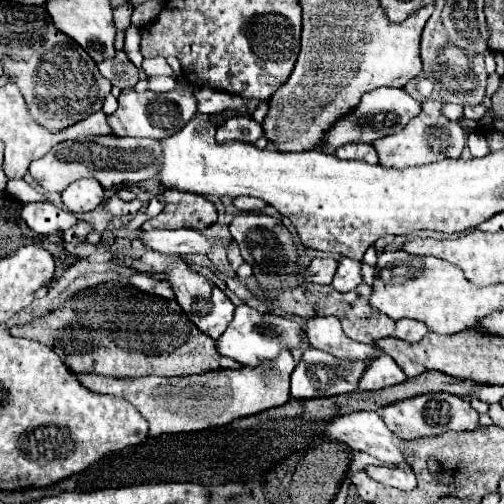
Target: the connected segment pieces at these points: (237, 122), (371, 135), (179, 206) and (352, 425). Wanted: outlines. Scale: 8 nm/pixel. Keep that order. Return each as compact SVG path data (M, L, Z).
M235 115L223 121L223 125L217 127L217 141L245 141L255 143L263 135L263 129L257 121L251 117Z
M381 87L375 91L369 91L361 97L359 105L353 111L343 115L337 123L331 125L331 129L325 131L325 137L317 149L323 153L335 153L339 147L349 145L349 143L357 143L357 141L373 143L377 139L393 135L393 133L401 131L407 125L407 121L413 119L413 115L419 115L419 107L421 107L421 103L415 101L411 95L407 95L403 89Z
M165 189L161 193L165 199L165 209L151 221L149 229L203 229L217 221L215 205L197 195L181 195L181 191Z
M359 411L335 419L325 435L337 439L351 449L369 453L385 465L407 463L401 451L401 439L385 425L375 411Z

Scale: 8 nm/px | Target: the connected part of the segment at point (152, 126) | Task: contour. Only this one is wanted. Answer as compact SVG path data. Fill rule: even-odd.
M181 83L177 89L169 93L153 93L153 91L127 91L119 95L119 107L113 115L109 115L109 125L117 137L153 137L163 139L179 131L195 113L197 113L197 99L193 95L193 87Z

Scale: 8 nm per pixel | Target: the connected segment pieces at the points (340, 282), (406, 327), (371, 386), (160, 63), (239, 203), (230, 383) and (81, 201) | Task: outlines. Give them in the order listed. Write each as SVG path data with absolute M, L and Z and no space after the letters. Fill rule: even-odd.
M341 257L339 259L339 267L337 273L333 277L333 287L341 293L345 291L353 291L357 285L363 283L363 275L361 275L361 261L349 259L349 257Z
M401 319L397 321L397 329L395 329L395 337L403 339L403 341L419 341L429 333L427 325L421 321L413 321L413 319Z
M381 355L367 365L365 373L359 379L359 391L385 389L389 385L401 383L403 379L405 373L399 369L399 365L389 355Z
M147 57L143 61L143 71L153 77L153 75L171 75L171 77L179 77L177 73L173 73L173 69L167 65L167 61L163 57Z
M237 197L237 199L233 199L233 205L239 211L257 211L257 209L265 207L265 203L261 199L255 199L255 197Z
M289 351L259 367L241 367L235 371L209 371L193 377L139 377L139 379L115 379L101 375L77 375L77 379L95 393L119 395L133 403L141 415L149 421L149 435L159 437L163 433L195 433L221 425L229 425L235 419L257 415L259 411L283 405L289 401L289 375L295 369L295 361Z
M77 179L63 193L63 205L71 213L93 211L103 201L103 187L97 179Z

